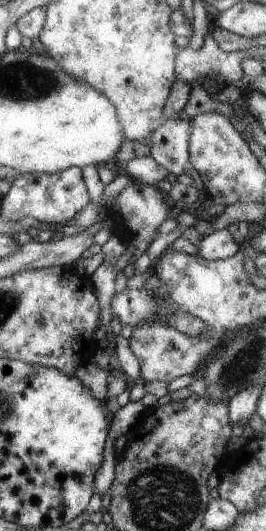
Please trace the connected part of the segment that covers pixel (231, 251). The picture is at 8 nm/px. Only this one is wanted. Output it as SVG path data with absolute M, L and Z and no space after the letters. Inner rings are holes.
M232 229L217 230L203 237L197 243L198 253L194 256L202 257L207 261L230 258L242 250L244 246L236 242L236 237L233 235Z

